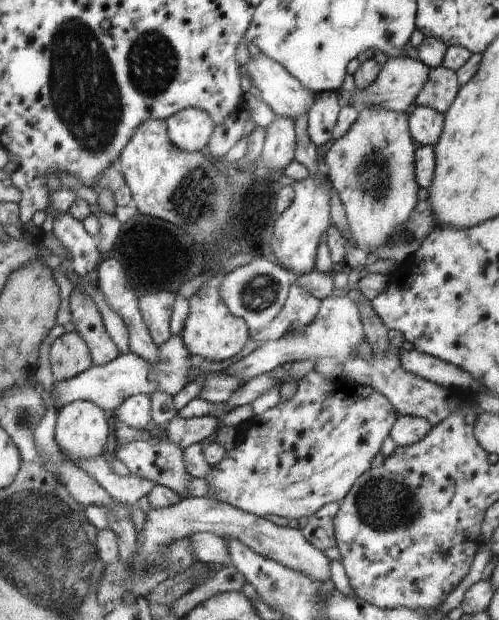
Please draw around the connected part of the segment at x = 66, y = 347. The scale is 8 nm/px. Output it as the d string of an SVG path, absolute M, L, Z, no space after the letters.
M76 331L64 333L50 347L51 371L56 381L65 381L82 375L94 366L91 351Z

